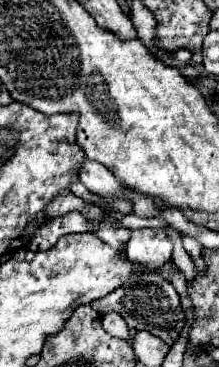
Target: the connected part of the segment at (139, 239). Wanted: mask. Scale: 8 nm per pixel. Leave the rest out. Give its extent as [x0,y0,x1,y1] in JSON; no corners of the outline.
[125,229,173,267]

